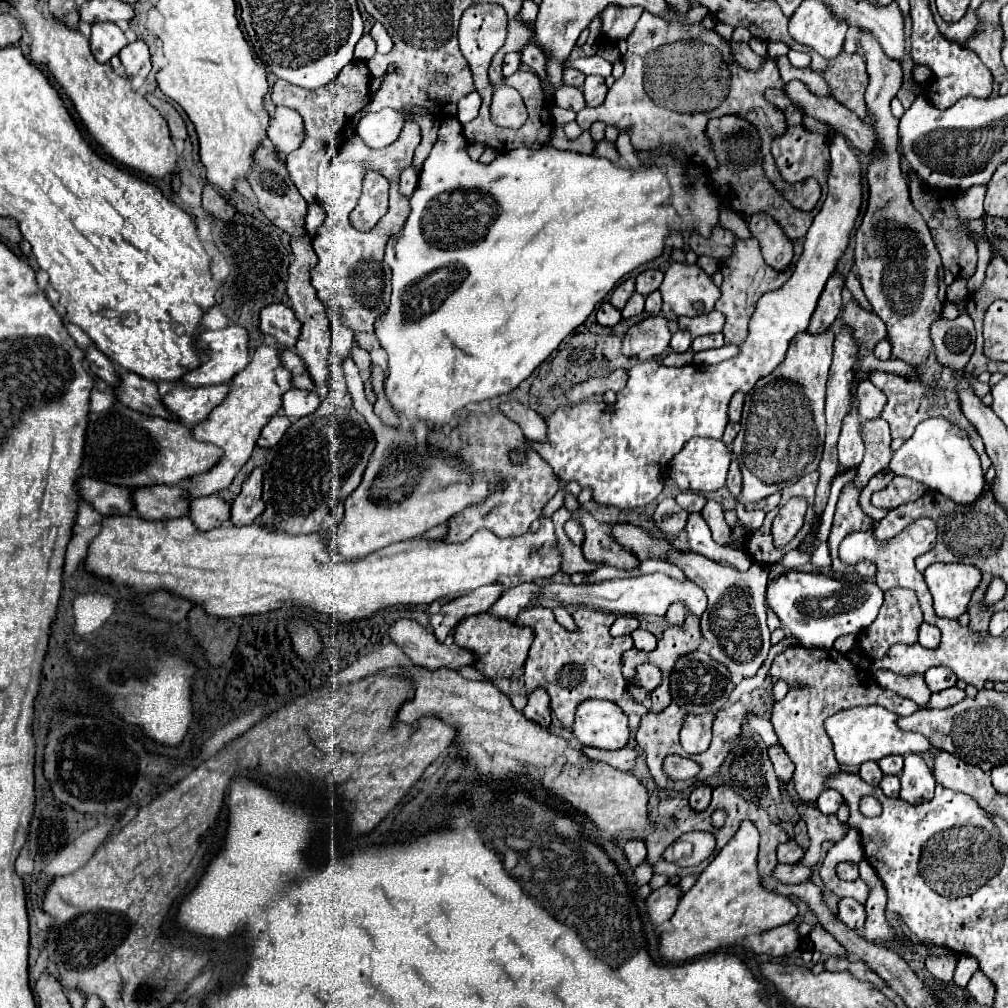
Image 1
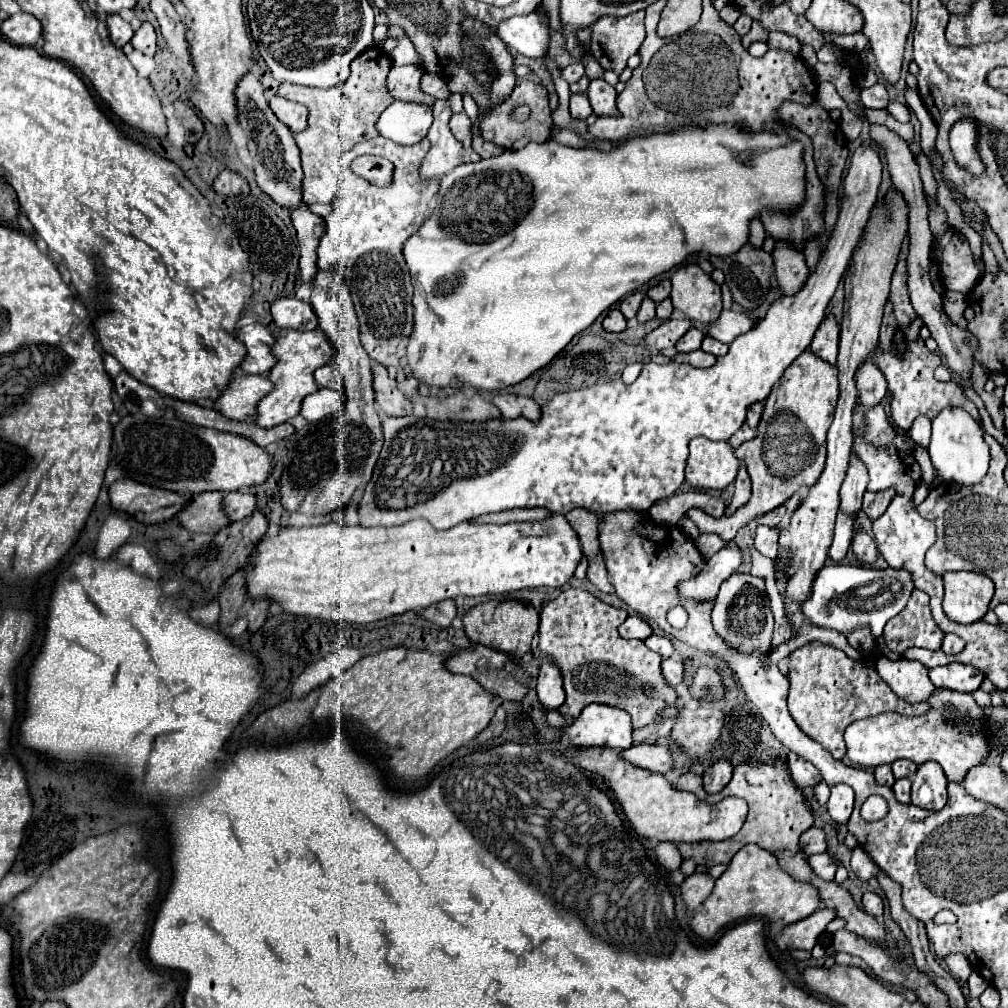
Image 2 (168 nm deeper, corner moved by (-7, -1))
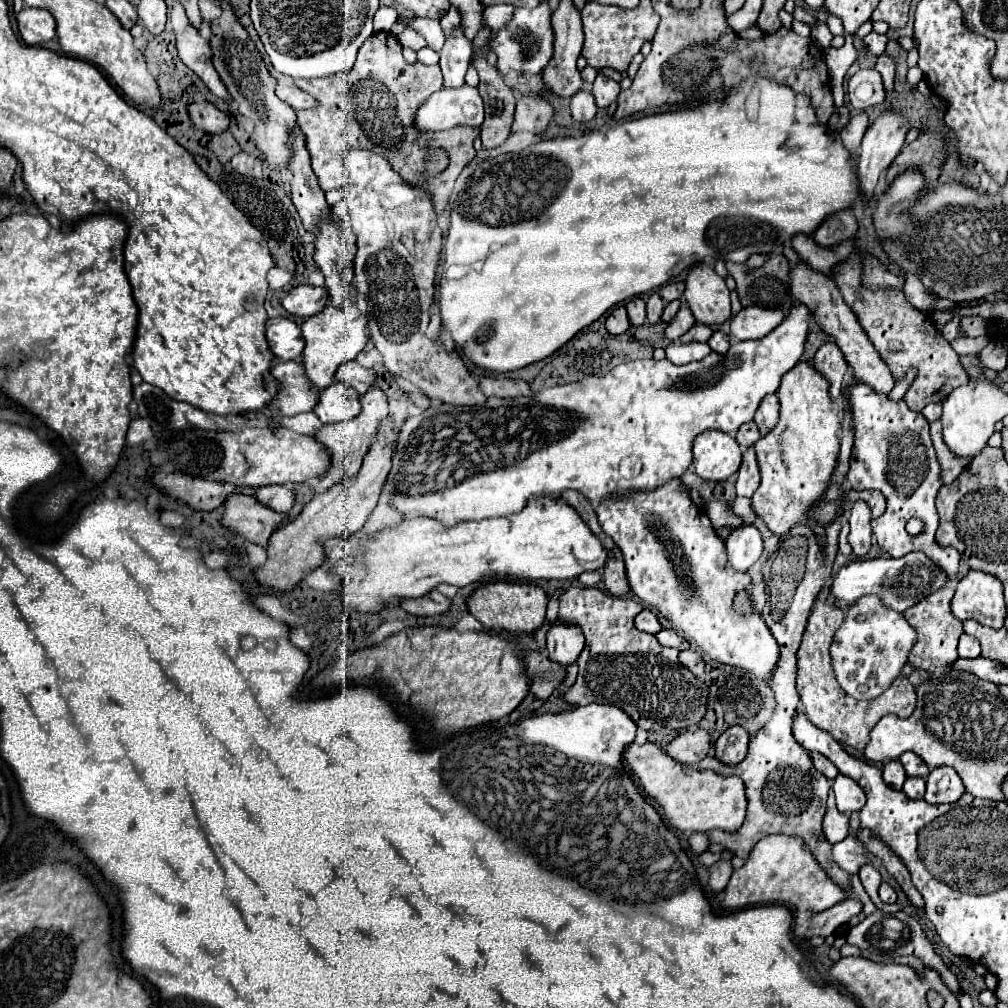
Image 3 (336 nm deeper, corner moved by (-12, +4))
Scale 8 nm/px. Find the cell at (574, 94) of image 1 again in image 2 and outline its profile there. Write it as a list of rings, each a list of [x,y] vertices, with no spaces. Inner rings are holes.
[[[584,93],[570,97],[570,115],[574,119],[582,119],[582,121],[586,121],[592,115],[590,101],[588,101],[588,97]]]

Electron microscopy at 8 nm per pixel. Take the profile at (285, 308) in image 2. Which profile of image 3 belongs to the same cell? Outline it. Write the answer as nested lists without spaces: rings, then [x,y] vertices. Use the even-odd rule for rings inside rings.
[[[301,284],[301,286],[295,286],[285,298],[283,298],[283,308],[295,316],[295,318],[309,318],[309,316],[315,316],[319,314],[319,310],[325,308],[329,300],[329,294],[325,288],[315,288],[315,286],[309,286],[309,284]]]

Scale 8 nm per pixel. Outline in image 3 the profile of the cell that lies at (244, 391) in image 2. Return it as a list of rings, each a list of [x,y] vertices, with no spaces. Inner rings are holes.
[[[299,360],[275,362],[271,366],[271,376],[277,380],[279,390],[267,404],[269,412],[279,410],[281,416],[297,416],[313,410],[317,404],[317,390],[307,382]]]

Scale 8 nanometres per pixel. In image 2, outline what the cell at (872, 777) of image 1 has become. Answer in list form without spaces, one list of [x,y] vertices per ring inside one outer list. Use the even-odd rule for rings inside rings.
[[[878,765],[876,769],[874,769],[874,775],[876,775],[876,781],[878,781],[878,785],[886,785],[886,787],[892,787],[894,785],[894,775],[892,775],[892,769],[890,769],[890,765]]]

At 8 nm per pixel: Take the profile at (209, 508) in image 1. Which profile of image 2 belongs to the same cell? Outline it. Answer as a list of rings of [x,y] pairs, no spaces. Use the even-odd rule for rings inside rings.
[[[240,491],[226,493],[226,515],[230,515],[230,521],[240,521],[252,515],[254,511],[256,511],[256,495]]]

